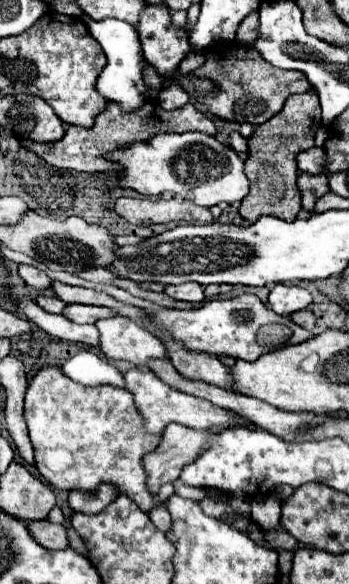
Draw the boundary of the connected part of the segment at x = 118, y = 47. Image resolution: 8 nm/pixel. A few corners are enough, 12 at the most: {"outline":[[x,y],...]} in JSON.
{"outline":[[119,19],[87,29],[107,55],[97,89],[125,113],[159,93],[143,79],[135,27]]}

